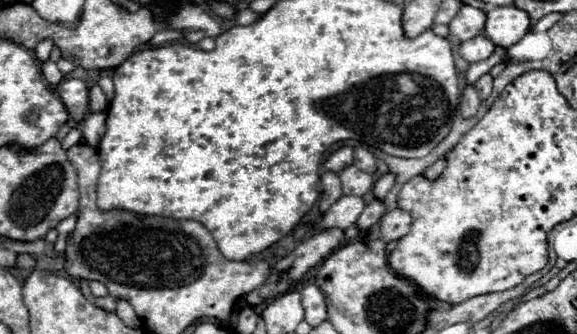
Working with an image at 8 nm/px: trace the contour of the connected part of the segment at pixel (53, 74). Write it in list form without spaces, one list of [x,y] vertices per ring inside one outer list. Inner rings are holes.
[[[47,60],[47,62],[43,64],[43,76],[45,76],[45,80],[47,80],[53,88],[57,88],[57,86],[63,82],[63,74],[59,72],[57,64],[51,62],[51,60]]]

